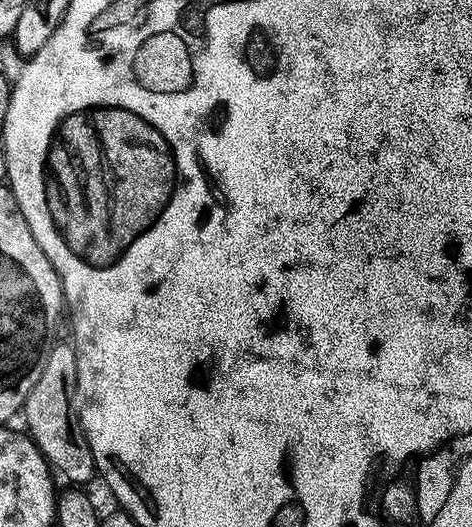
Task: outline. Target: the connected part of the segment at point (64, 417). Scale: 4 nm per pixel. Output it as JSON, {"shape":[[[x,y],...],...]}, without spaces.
{"shape":[[[51,345],[50,355],[44,364],[44,372],[40,372],[40,380],[36,380],[36,384],[32,388],[32,392],[28,392],[28,400],[22,405],[20,411],[21,417],[26,417],[25,429],[36,445],[40,448],[40,452],[46,458],[46,463],[55,475],[67,478],[70,484],[86,484],[82,482],[95,481],[96,471],[94,469],[94,457],[92,456],[92,448],[88,444],[88,440],[84,436],[81,426],[78,424],[76,417],[76,402],[72,397],[72,388],[78,385],[78,361],[76,360],[76,352],[73,345],[58,346]]]}

